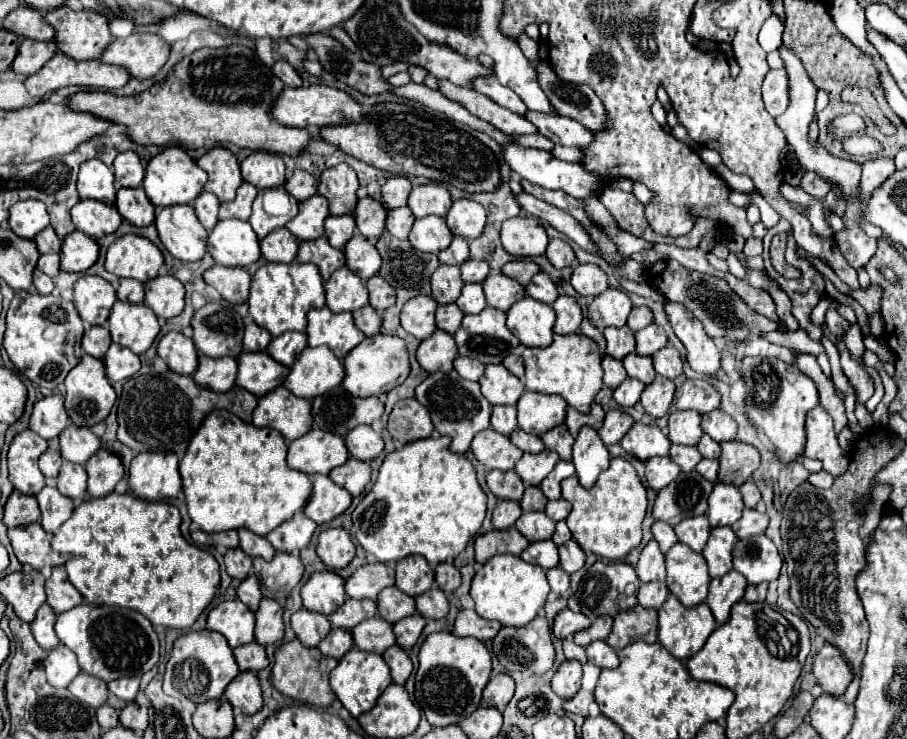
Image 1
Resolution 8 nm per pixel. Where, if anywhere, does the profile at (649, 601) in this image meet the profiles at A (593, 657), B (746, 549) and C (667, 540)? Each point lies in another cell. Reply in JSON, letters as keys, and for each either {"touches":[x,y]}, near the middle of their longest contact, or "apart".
{"A":"apart","B":"apart","C":"apart"}

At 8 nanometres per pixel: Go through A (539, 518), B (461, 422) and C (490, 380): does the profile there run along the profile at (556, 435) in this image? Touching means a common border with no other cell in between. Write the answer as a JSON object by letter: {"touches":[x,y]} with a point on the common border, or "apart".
{"A":"apart","B":"apart","C":"apart"}

